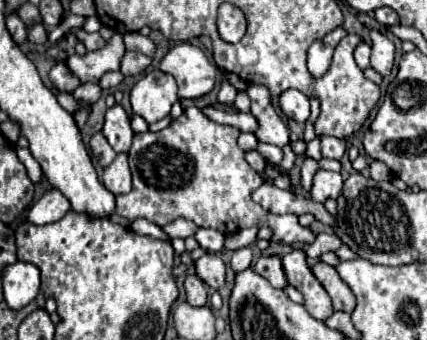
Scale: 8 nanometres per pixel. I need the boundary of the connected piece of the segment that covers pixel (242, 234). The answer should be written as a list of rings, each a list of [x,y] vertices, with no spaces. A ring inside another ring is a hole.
[[[248,227],[248,229],[228,234],[226,235],[224,248],[235,251],[246,247],[246,245],[250,245],[250,243],[256,241],[256,235],[258,235],[258,227]]]

